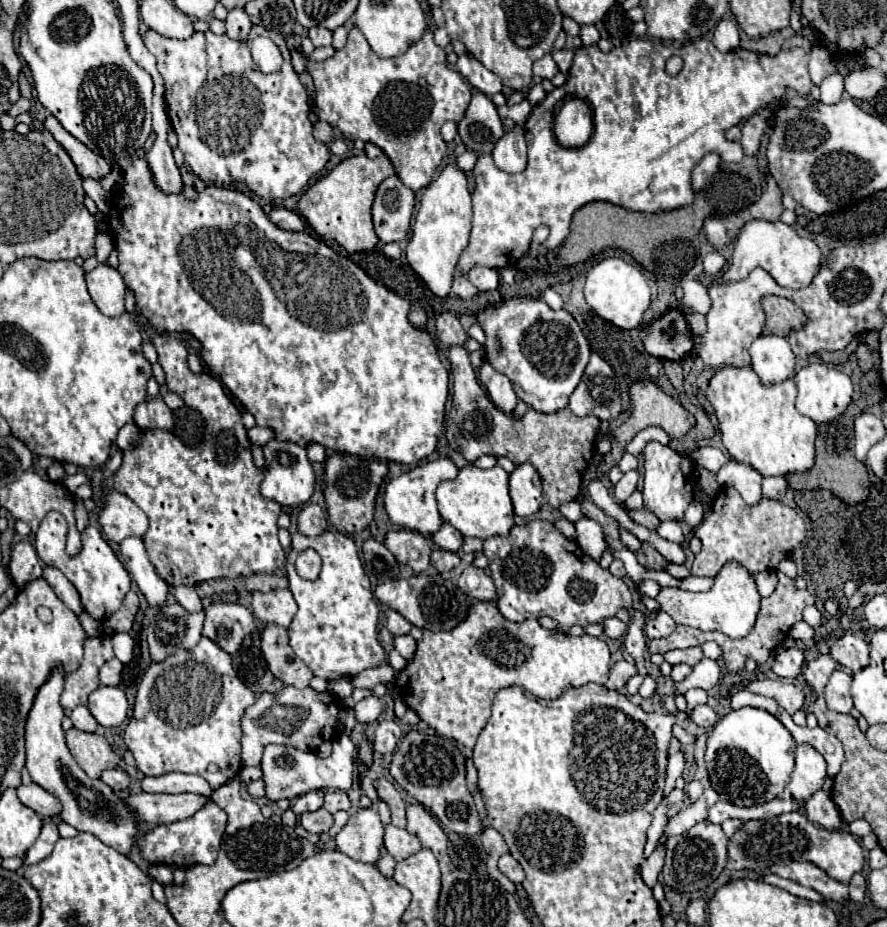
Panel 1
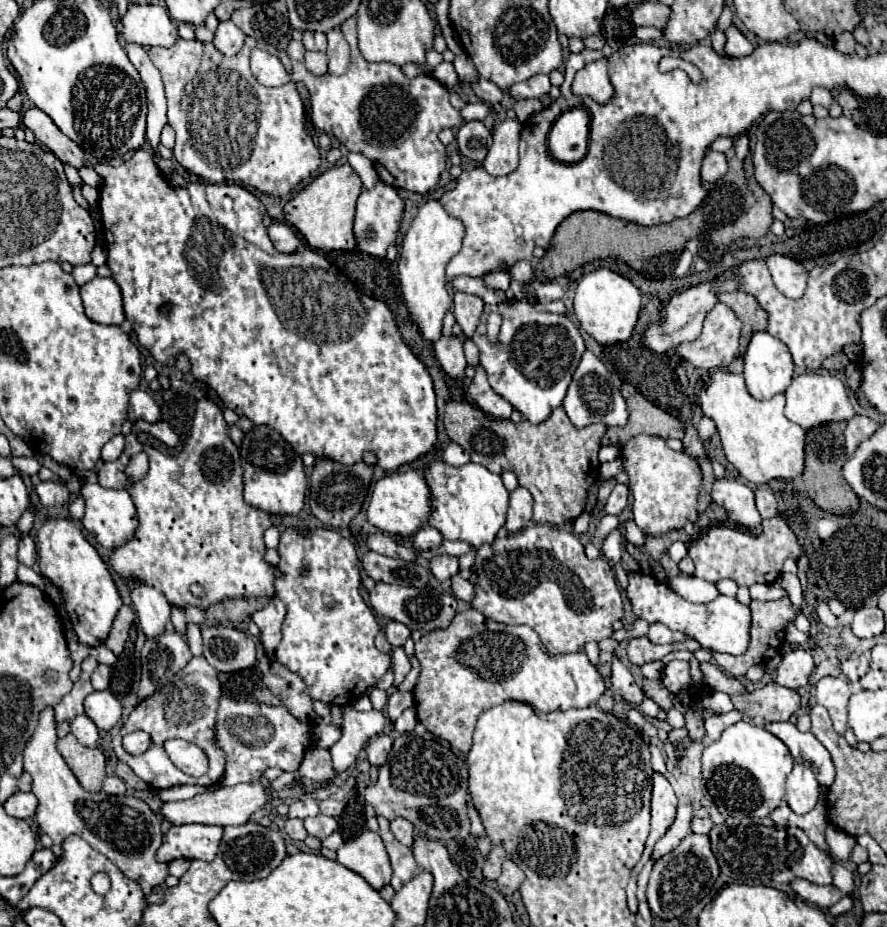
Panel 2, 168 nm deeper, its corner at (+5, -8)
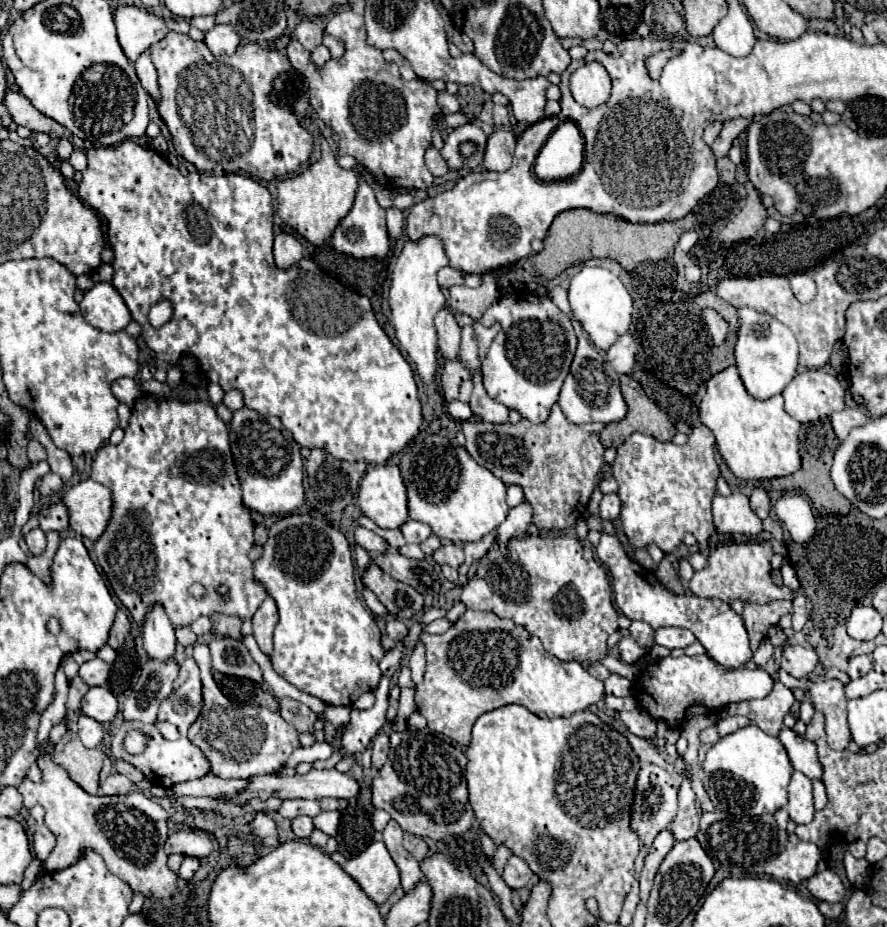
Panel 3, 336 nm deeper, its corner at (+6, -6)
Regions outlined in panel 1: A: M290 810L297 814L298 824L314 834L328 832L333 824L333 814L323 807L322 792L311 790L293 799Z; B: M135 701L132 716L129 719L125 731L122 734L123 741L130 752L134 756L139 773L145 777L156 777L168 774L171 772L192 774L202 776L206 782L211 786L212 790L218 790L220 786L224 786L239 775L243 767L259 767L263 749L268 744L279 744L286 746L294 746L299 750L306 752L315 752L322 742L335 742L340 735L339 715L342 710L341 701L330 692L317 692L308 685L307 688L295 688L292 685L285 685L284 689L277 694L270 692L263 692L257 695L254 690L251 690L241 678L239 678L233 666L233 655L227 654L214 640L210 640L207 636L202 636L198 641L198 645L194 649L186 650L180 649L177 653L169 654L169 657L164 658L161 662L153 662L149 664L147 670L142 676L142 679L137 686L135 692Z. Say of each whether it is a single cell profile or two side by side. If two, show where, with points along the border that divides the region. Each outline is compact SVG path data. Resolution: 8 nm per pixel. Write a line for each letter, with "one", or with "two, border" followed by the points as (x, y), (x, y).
A: two, border (323, 807), (313, 811), (305, 811), (298, 818)
B: two, border (258, 695), (245, 710), (240, 721), (242, 732), (240, 739), (240, 761), (243, 766)

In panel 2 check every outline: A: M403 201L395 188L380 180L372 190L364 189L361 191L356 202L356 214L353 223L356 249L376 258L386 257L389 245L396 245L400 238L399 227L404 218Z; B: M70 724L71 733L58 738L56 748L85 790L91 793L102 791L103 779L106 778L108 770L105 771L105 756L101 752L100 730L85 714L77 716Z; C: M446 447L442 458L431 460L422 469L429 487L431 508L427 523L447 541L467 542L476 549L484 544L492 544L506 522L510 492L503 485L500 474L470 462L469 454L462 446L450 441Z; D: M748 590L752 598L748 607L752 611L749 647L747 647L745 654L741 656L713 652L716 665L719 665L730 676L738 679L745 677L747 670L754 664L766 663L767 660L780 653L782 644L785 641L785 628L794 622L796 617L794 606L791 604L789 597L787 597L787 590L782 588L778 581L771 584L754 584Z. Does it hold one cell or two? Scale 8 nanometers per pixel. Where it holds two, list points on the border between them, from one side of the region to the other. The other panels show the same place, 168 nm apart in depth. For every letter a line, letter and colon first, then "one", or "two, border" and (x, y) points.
A: one
B: two, border (71, 732), (81, 744), (91, 747), (99, 746)
C: two, border (441, 459), (452, 465), (462, 465), (469, 462)
D: two, border (786, 597), (773, 600), (751, 599)

